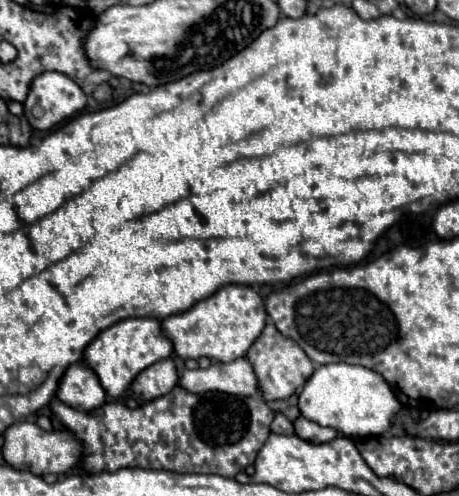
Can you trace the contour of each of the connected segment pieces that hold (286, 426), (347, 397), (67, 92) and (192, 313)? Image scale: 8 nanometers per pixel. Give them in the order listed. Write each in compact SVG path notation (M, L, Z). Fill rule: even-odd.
M276 414L276 418L274 418L274 422L272 422L272 432L274 434L294 434L294 428L292 428L292 422L284 416L284 414Z
M346 362L324 364L314 370L314 374L306 380L300 400L300 414L316 424L330 426L344 436L362 438L362 436L378 436L390 428L392 416L402 408L390 386L370 368L352 366Z
M44 72L30 84L30 92L24 100L24 116L32 128L48 130L64 118L70 118L72 114L84 110L86 102L86 94L74 80L60 72ZM34 104L40 104L44 108L44 118L30 118Z
M228 284L222 286L214 296L198 302L184 314L162 320L162 334L172 342L174 354L186 358L210 358L214 362L232 362L242 358L250 344L260 336L266 324L266 310L262 298L250 286Z

